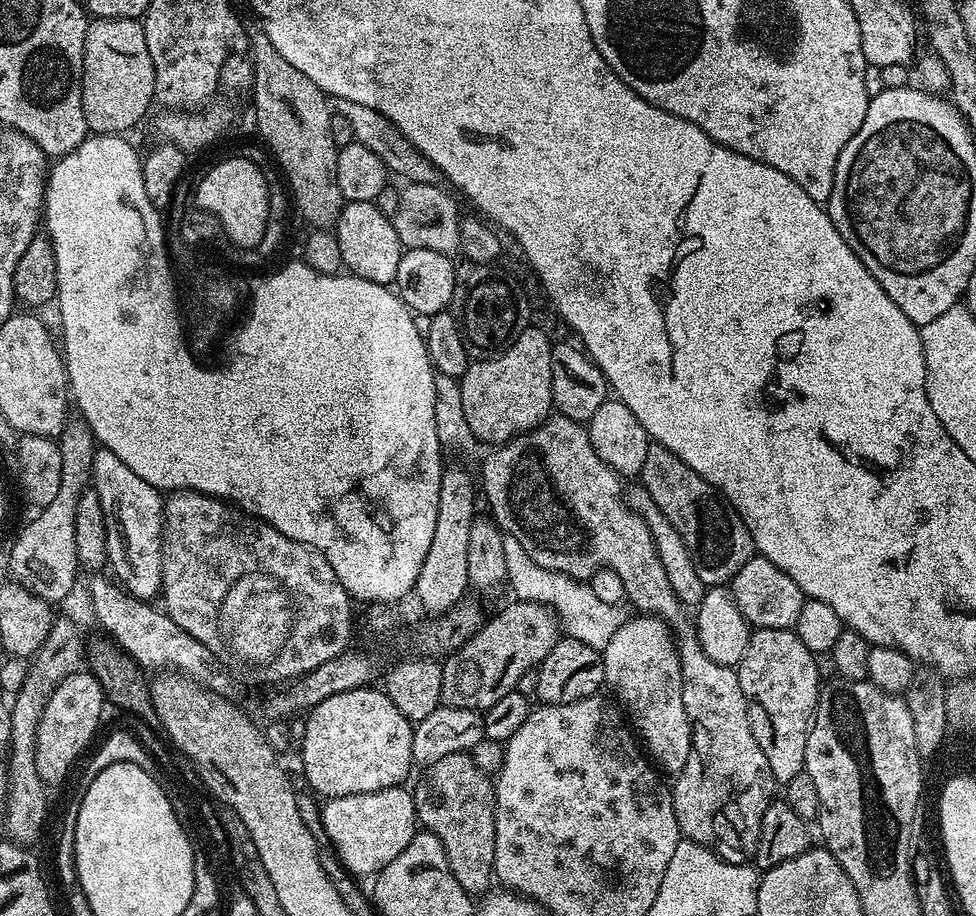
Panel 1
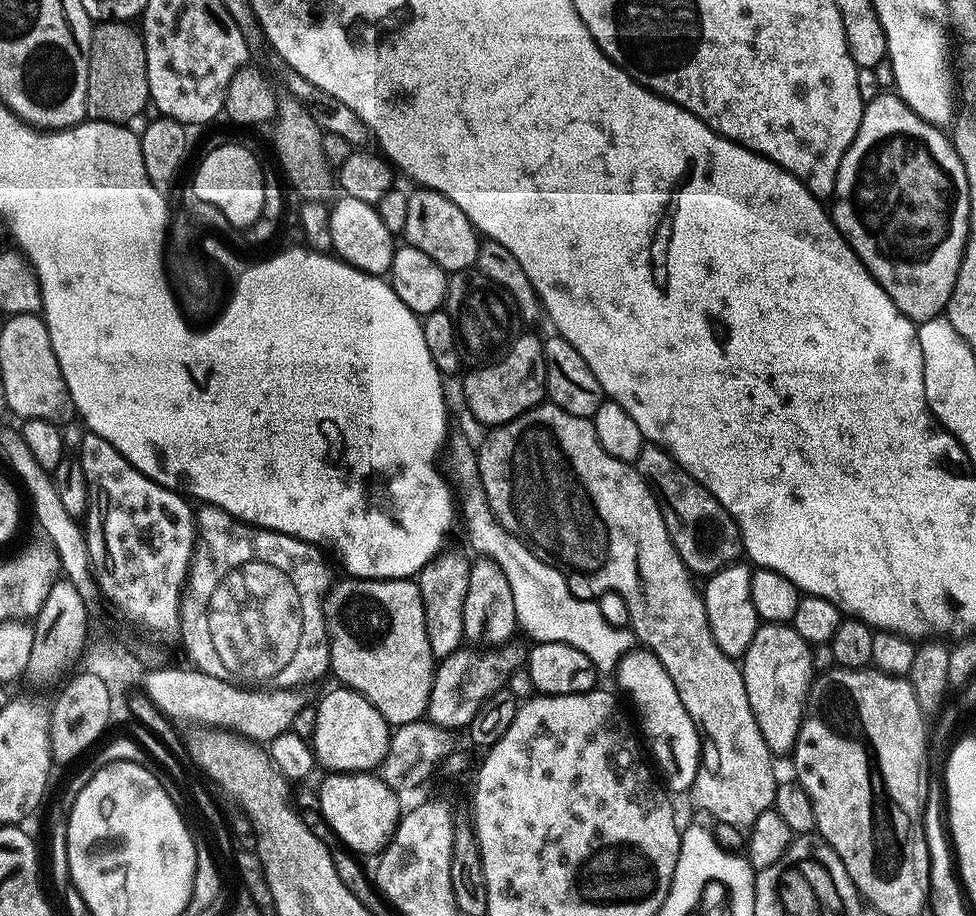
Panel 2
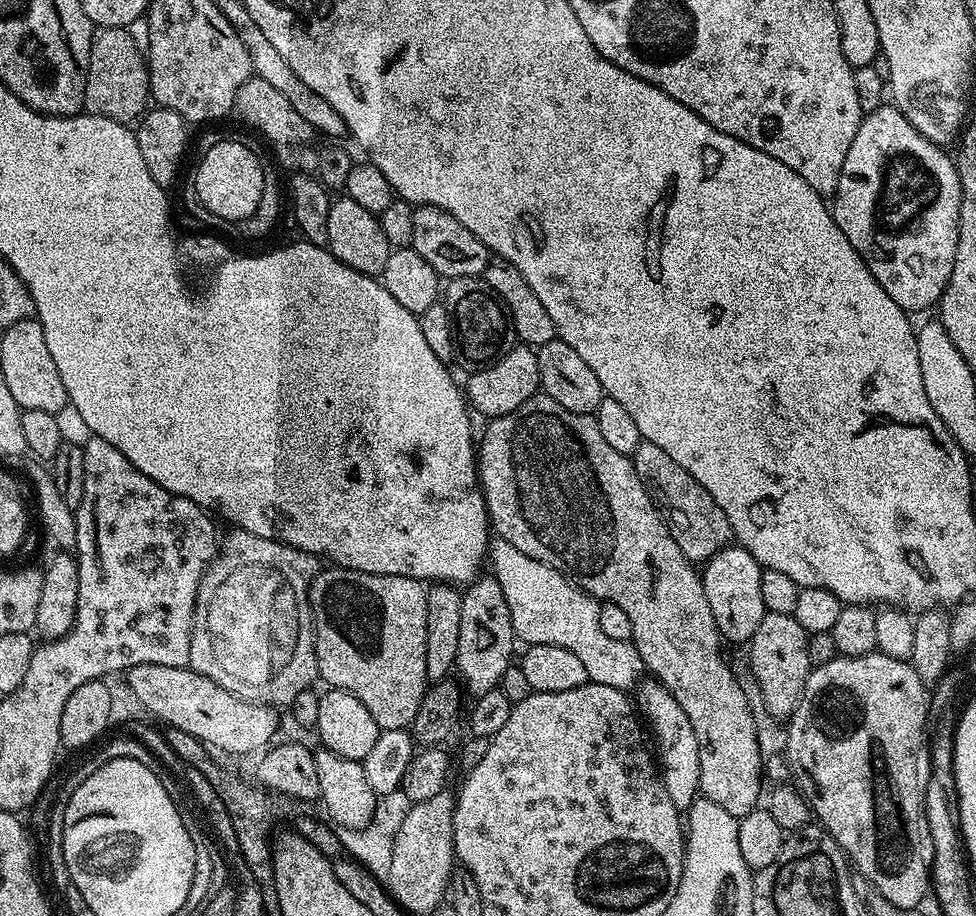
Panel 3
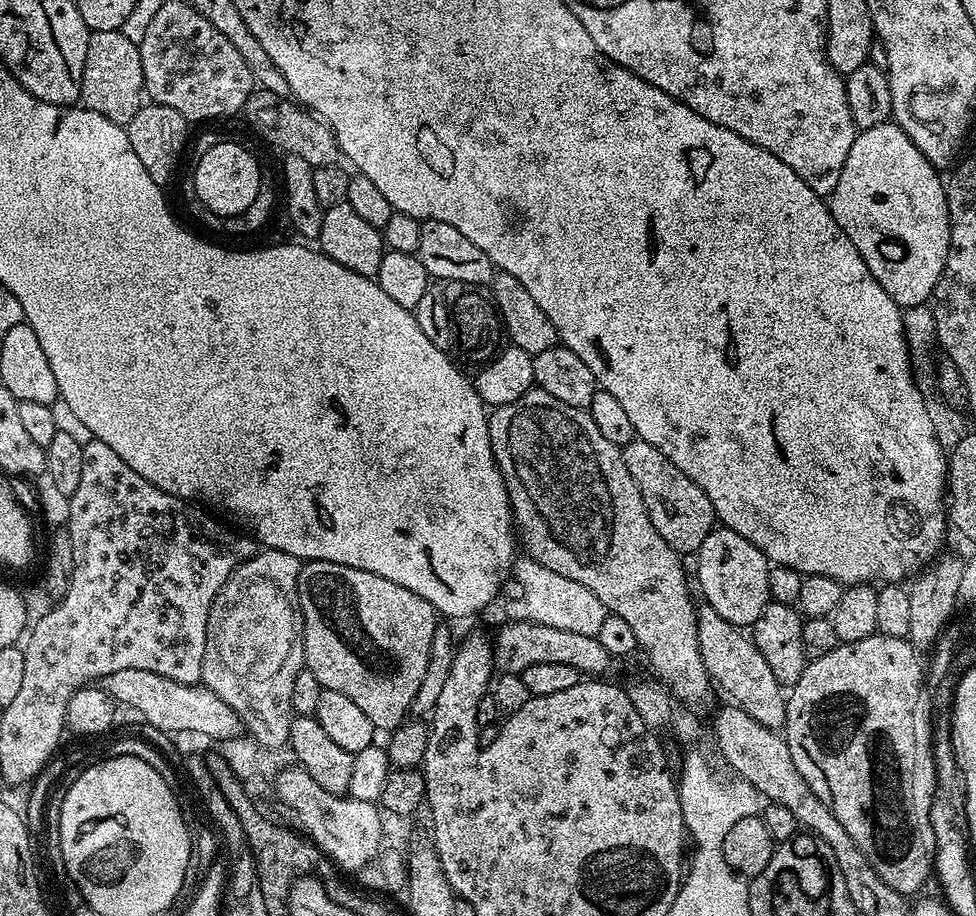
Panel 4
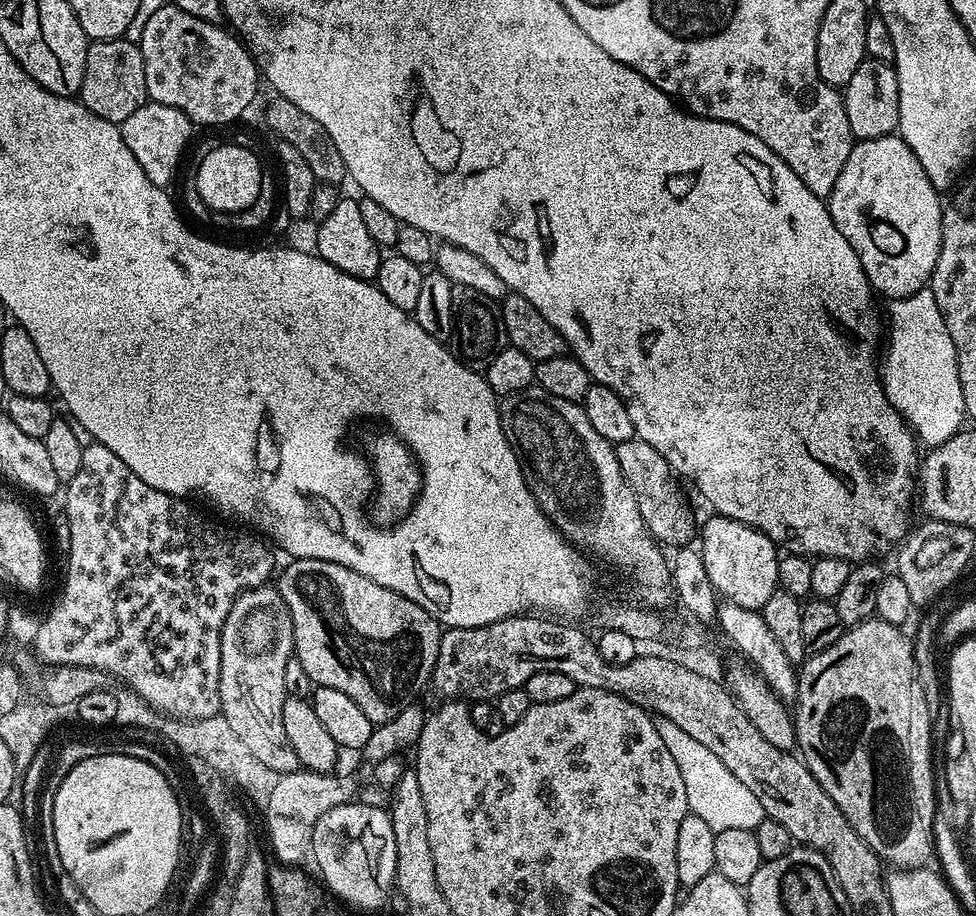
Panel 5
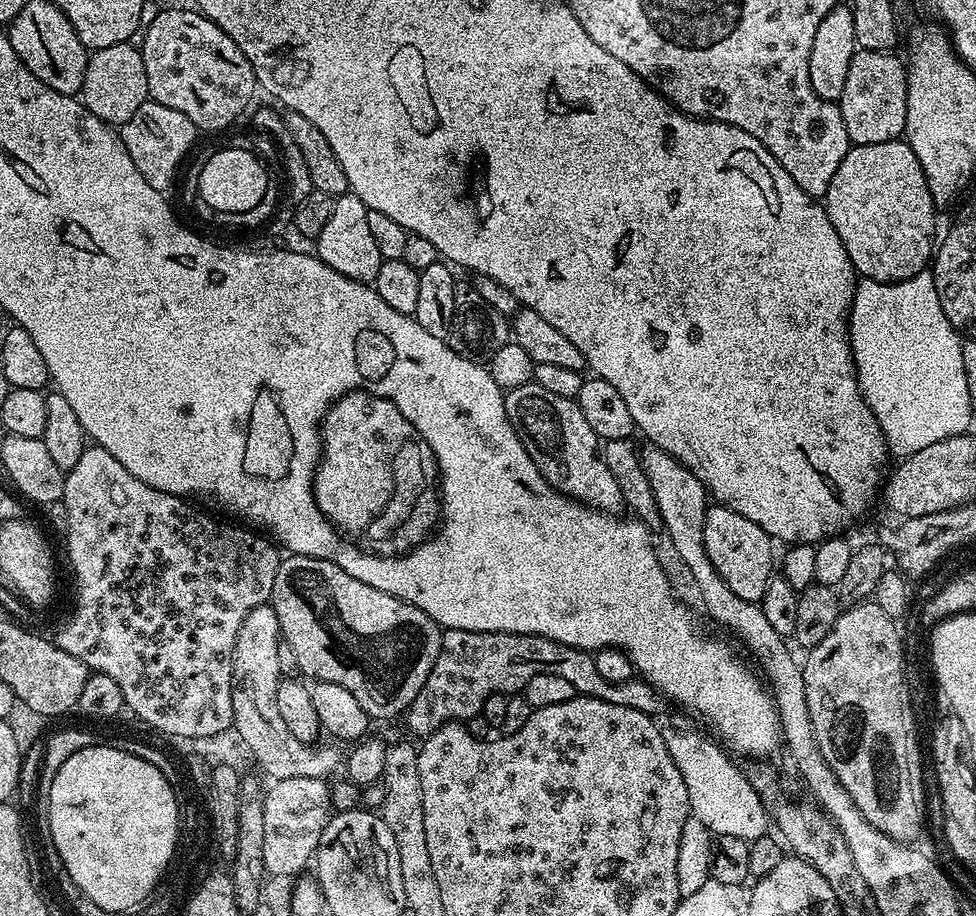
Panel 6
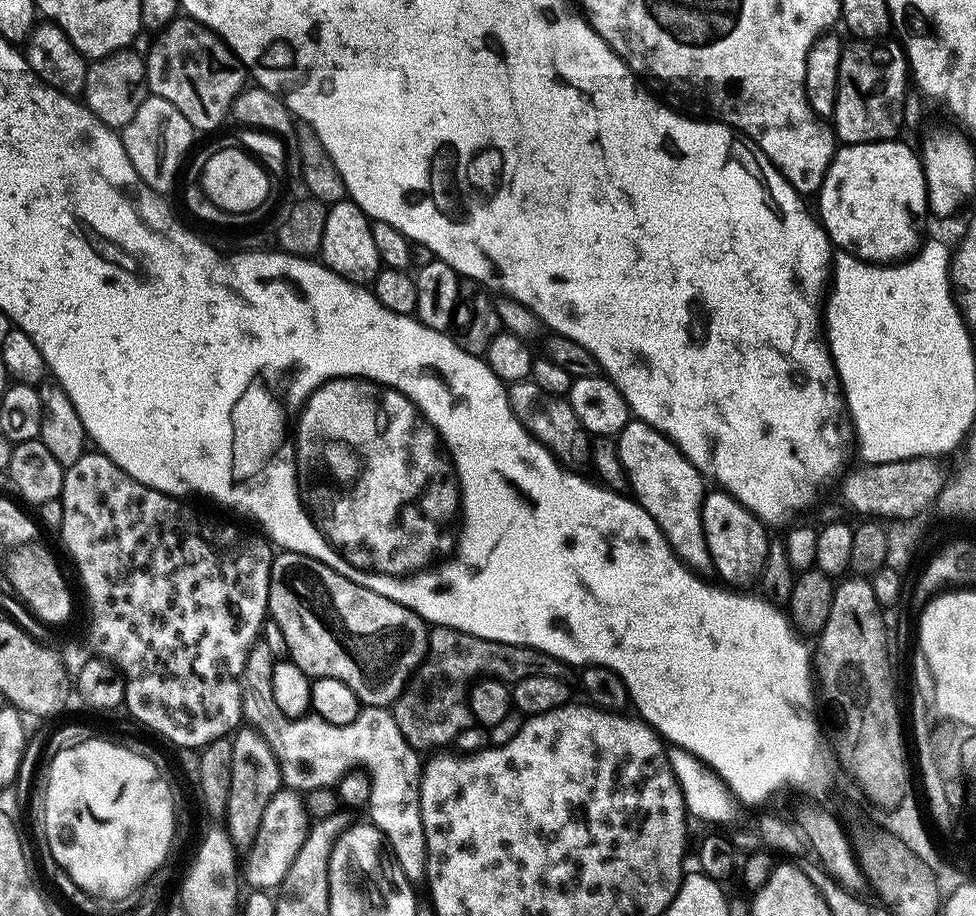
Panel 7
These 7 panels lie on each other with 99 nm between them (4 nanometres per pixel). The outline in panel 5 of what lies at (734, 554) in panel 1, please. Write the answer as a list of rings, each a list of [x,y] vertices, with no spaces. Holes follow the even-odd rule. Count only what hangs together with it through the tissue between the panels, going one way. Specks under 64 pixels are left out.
[[[633,438],[615,445],[618,466],[630,486],[634,490],[634,498],[638,502],[638,514],[642,514],[642,522],[646,522],[648,535],[661,545],[674,544],[673,546],[688,546],[697,539],[698,520],[692,517],[692,508],[684,501],[680,493],[677,477],[671,466],[654,450],[652,444]]]

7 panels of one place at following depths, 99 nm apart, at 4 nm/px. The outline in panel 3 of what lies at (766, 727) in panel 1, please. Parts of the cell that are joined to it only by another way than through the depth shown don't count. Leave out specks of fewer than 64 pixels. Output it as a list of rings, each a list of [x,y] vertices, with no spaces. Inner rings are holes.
[[[765,611],[758,630],[754,630],[750,641],[752,648],[752,676],[760,687],[760,700],[772,716],[787,718],[798,706],[802,690],[812,671],[812,663],[806,654],[809,633],[798,626],[792,614],[774,614]]]

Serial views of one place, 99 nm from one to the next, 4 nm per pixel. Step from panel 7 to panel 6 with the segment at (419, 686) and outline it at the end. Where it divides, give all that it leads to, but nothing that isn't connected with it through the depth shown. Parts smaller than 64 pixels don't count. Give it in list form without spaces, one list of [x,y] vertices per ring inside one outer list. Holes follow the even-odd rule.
[[[444,628],[440,634],[438,658],[420,695],[414,698],[407,710],[408,728],[419,738],[427,738],[443,724],[467,722],[472,715],[481,711],[481,705],[491,695],[519,693],[524,684],[534,678],[534,674],[558,674],[558,678],[566,678],[566,682],[574,686],[577,694],[614,702],[639,712],[655,713],[655,708],[662,701],[661,693],[643,678],[633,678],[621,684],[606,682],[606,678],[598,674],[591,651],[571,648],[557,640],[531,636],[525,632],[475,632]]]

